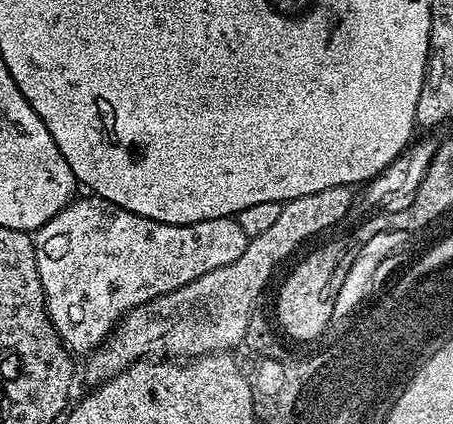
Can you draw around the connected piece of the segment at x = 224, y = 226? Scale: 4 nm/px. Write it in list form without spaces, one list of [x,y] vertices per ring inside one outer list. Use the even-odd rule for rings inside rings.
[[[92,193],[84,197],[86,199],[74,198],[33,235],[35,261],[39,265],[39,281],[43,281],[47,313],[65,346],[77,357],[88,356],[89,352],[96,350],[108,338],[118,320],[131,309],[155,297],[163,297],[197,277],[203,277],[203,273],[211,273],[211,269],[231,265],[231,261],[236,261],[249,244],[247,233],[239,229],[233,217],[171,225],[139,217],[139,213],[131,213]]]

